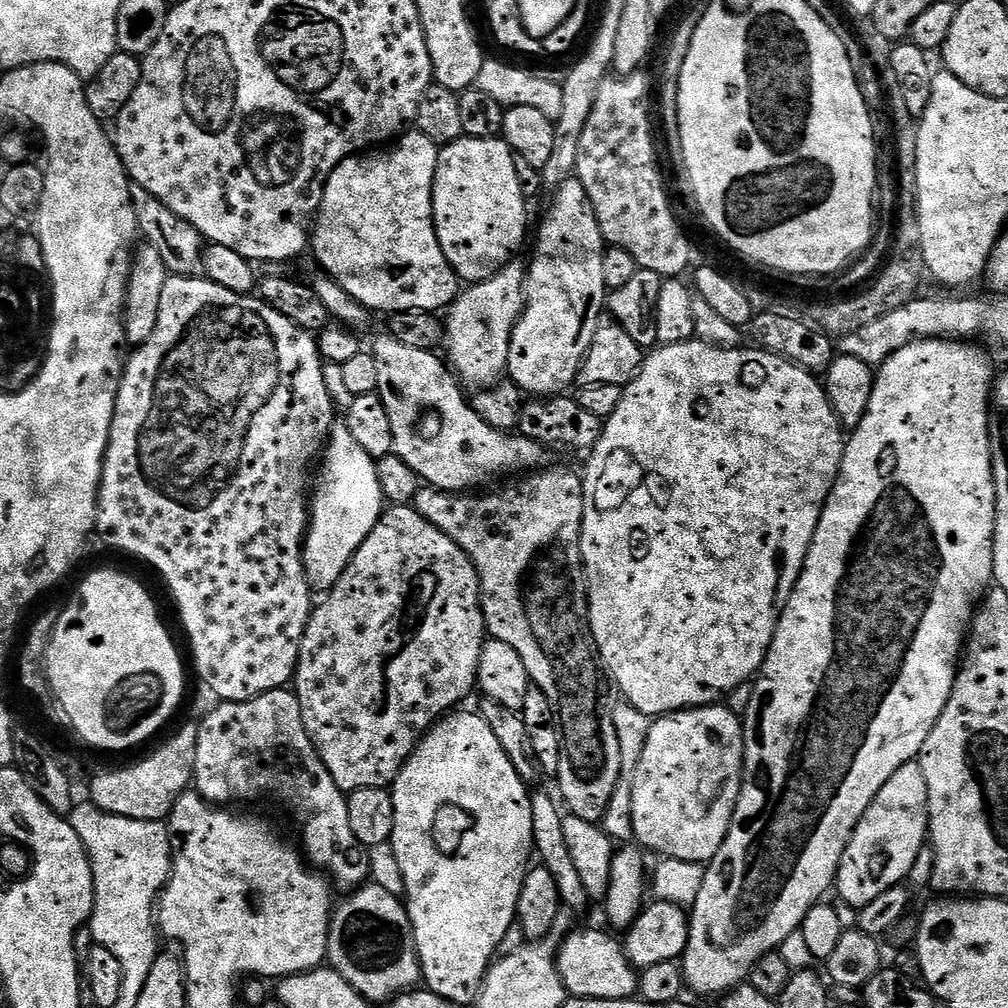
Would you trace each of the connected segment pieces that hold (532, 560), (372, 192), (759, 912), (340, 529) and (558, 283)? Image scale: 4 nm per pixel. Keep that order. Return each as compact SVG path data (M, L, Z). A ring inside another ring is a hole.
M551 468L525 475L517 479L520 480L517 484L500 488L493 496L443 492L440 488L424 486L415 498L414 507L422 518L438 526L438 530L446 533L472 559L480 579L480 605L487 635L498 642L506 642L506 646L514 646L514 650L522 654L533 685L540 688L556 708L564 737L562 758L554 778L555 783L560 783L559 799L571 815L600 824L618 786L620 747L612 717L614 700L608 697L610 684L588 627L588 586L580 553L584 481L577 473L575 476L560 468Z
M409 130L383 150L368 150L346 158L326 182L320 211L316 213L310 233L311 255L332 275L334 282L350 294L350 298L373 313L436 314L452 305L462 291L462 281L450 266L446 254L442 254L432 221L432 187L439 157L440 148L433 140L418 130Z
M943 338L938 340L915 340L913 344L902 346L902 350L890 354L890 358L886 358L886 362L875 369L876 381L874 382L874 390L870 394L870 406L866 406L866 414L862 418L862 422L856 428L851 429L850 435L847 437L842 466L840 467L840 477L836 479L836 485L832 487L832 492L828 496L826 506L822 510L822 518L818 522L818 530L814 530L814 538L810 542L810 550L806 554L806 562L802 566L798 582L794 586L794 590L782 610L780 621L774 630L774 638L770 642L770 650L766 654L764 664L761 666L758 675L755 677L754 698L750 698L750 706L742 717L744 725L744 781L740 787L738 802L736 803L736 809L732 815L732 821L728 827L726 838L722 842L718 854L714 854L714 858L707 861L704 869L702 890L698 893L698 898L693 902L690 909L688 945L682 957L684 983L691 991L693 988L700 996L718 995L717 997L719 997L721 994L727 994L732 989L740 987L741 984L749 979L752 967L763 956L777 951L780 944L786 942L786 938L790 938L790 934L799 932L800 924L806 918L806 914L810 914L813 906L821 903L827 897L824 895L828 891L830 893L833 891L836 882L836 871L842 862L842 854L850 842L850 838L854 834L854 830L858 826L862 814L870 806L870 802L874 802L878 790L882 790L882 786L886 786L886 782L890 782L894 770L913 763L919 757L926 738L930 738L930 730L934 730L934 722L938 722L942 710L946 710L946 702L954 690L956 673L958 665L962 660L962 649L966 644L966 637L970 631L972 617L975 616L980 601L984 599L994 580L992 571L994 570L994 530L996 529L996 487L994 486L994 470L992 469L992 455L990 454L990 430L988 429L990 401L992 399L992 386L994 383L994 371L992 372L994 361L983 347L981 347L982 349L975 348L974 345L975 343L972 342L946 340Z
M333 423L332 434L328 437L314 476L308 533L304 535L304 573L309 585L317 593L327 594L338 578L342 578L346 566L350 566L354 554L362 542L366 542L370 530L374 530L385 508L382 488L378 486L376 461L366 454L366 450L362 450L362 446L358 446L347 423Z
M569 178L555 189L552 205L548 208L548 213L544 216L544 221L540 224L540 229L536 232L536 249L532 252L532 261L527 261L526 275L524 277L524 309L520 315L519 322L514 326L512 337L510 338L510 354L508 355L507 379L515 382L521 392L532 398L551 398L567 393L569 389L577 383L580 365L584 363L584 358L590 350L590 342L594 342L594 334L600 325L601 316L606 312L606 289L602 282L602 254L606 247L604 235L598 226L598 218L594 214L594 206L590 206L590 198L586 194L586 186L575 178Z

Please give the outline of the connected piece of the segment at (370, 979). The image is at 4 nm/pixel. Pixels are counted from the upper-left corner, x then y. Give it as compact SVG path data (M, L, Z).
M368 882L355 889L344 901L335 905L328 926L328 955L330 967L346 978L354 990L373 1005L383 1005L401 992L415 989L421 983L420 959L416 953L416 943L412 937L412 927L405 901L399 896L382 890L382 886Z

